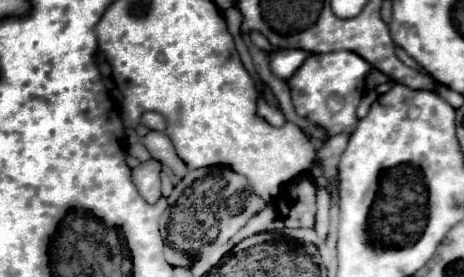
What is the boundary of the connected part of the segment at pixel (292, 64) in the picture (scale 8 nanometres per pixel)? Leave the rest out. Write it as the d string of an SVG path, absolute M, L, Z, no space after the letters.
M275 50L271 54L271 70L281 80L287 80L303 64L307 56L309 56L307 52L299 52L299 50Z

